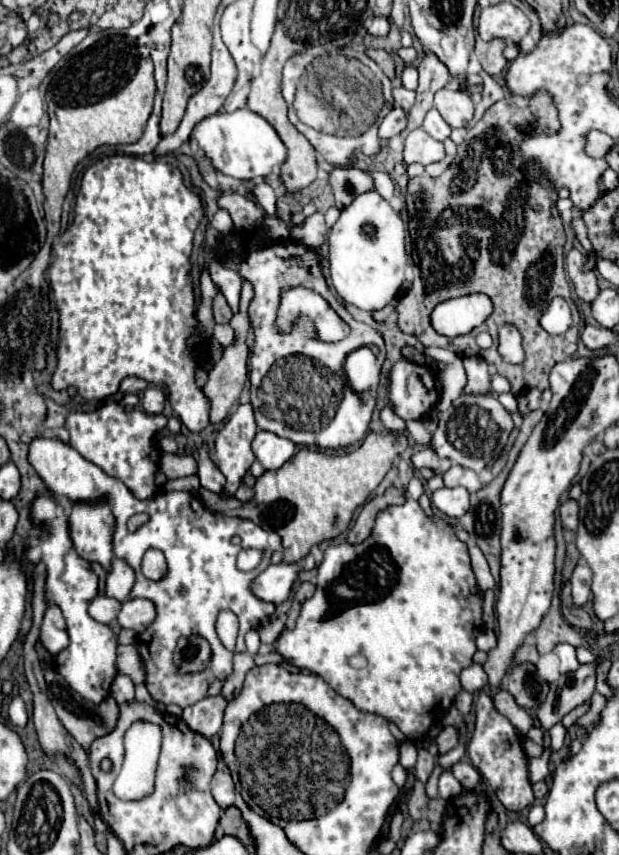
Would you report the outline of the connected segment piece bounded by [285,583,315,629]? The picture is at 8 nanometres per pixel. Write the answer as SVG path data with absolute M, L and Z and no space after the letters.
M301 583L299 591L295 593L295 599L293 599L293 605L291 605L291 611L289 611L289 619L287 619L287 623L285 623L287 629L293 629L293 627L295 627L295 619L297 619L297 615L299 615L301 603L303 603L305 599L309 599L313 593L315 593L315 585L311 585L311 583Z

